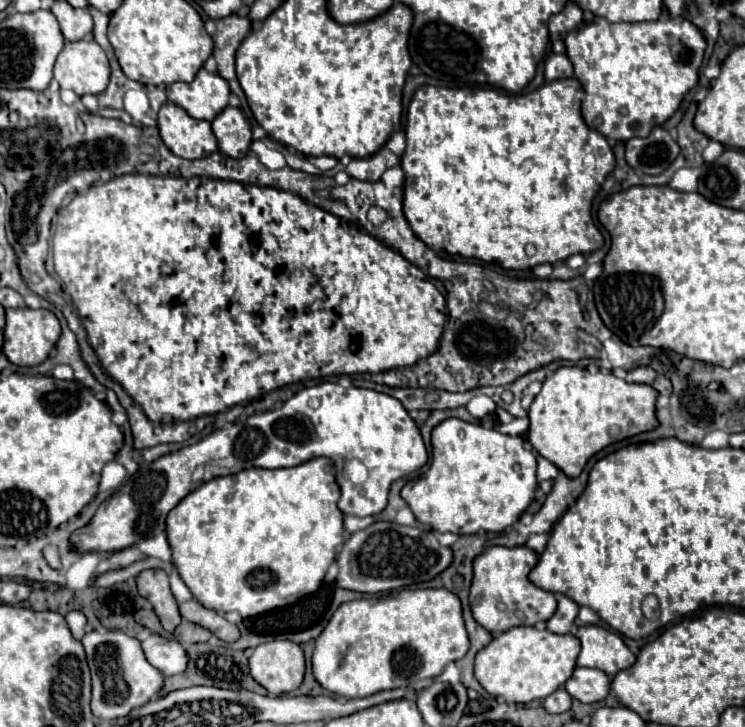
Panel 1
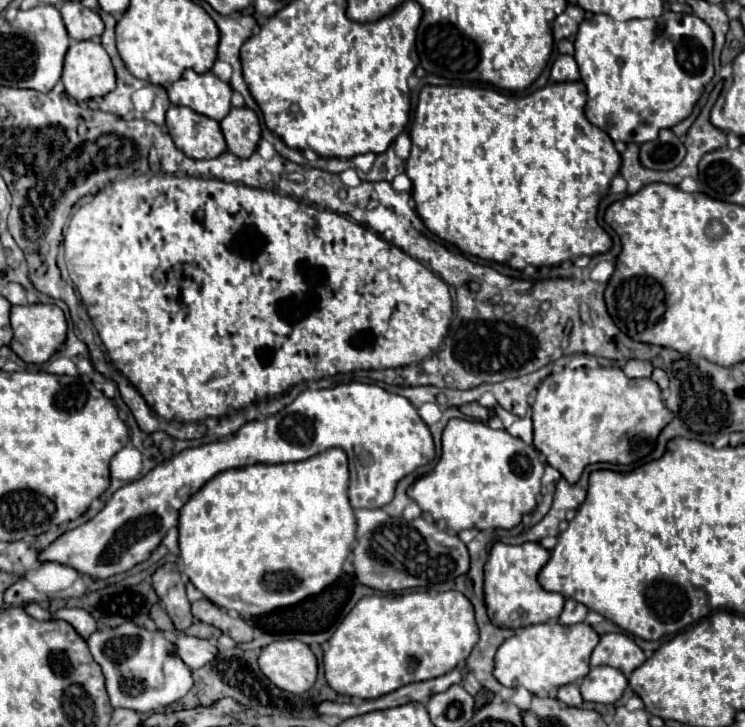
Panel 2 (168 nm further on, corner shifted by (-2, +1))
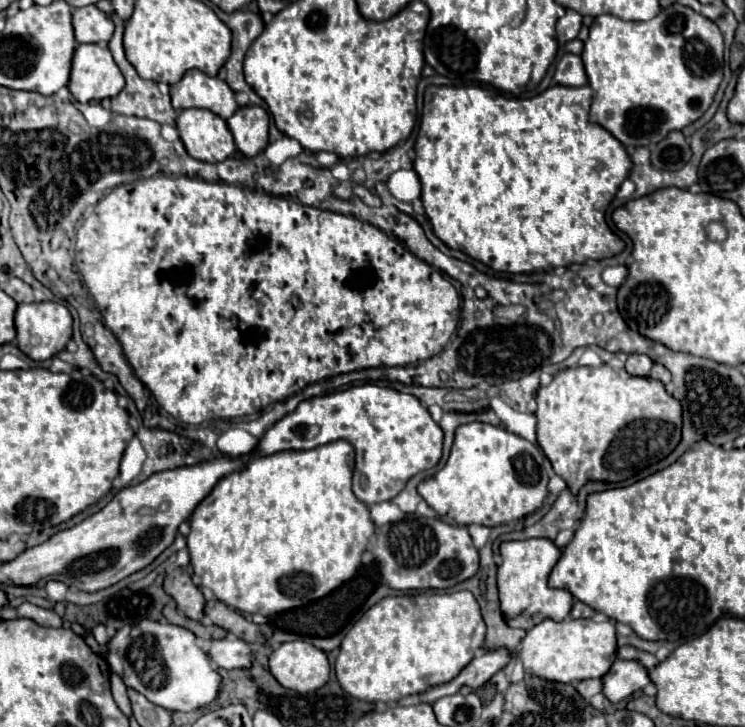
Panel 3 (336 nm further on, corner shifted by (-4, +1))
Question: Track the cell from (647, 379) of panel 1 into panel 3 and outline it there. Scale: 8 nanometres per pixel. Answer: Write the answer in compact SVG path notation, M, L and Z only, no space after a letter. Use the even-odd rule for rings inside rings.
M633 353L629 355L627 363L625 363L625 369L629 375L639 375L639 377L647 377L649 371L653 367L653 361L647 357L647 355L639 355L639 353Z

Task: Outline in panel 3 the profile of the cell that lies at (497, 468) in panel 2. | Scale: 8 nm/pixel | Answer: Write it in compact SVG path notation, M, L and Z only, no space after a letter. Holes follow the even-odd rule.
M473 421L473 423L461 425L455 431L453 449L445 467L439 469L433 477L421 481L417 491L427 501L429 507L433 507L441 517L447 517L457 525L477 523L477 525L495 527L501 523L519 521L525 515L531 515L533 511L537 511L547 497L547 481L549 481L547 459L535 443L529 443L527 439L513 435L503 427Z

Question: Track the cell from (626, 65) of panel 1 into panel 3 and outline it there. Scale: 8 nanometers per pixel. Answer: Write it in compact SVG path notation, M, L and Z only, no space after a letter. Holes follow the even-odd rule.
M679 3L663 9L651 21L623 21L613 15L595 17L589 39L583 49L583 63L589 77L589 87L595 91L589 119L605 127L625 147L649 147L671 131L683 129L697 121L713 103L723 79L723 35L707 17Z

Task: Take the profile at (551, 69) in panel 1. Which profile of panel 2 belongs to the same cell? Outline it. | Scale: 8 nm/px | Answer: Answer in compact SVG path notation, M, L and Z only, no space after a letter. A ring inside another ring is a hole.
M559 55L551 67L551 79L553 81L577 81L579 71L577 63L571 55Z

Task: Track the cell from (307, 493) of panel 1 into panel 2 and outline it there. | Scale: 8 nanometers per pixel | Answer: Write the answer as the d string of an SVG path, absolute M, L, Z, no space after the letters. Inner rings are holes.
M327 449L297 463L257 463L215 475L179 511L183 573L209 601L239 615L265 615L321 593L341 575L355 541L355 515L347 499L347 485L349 469L341 449Z

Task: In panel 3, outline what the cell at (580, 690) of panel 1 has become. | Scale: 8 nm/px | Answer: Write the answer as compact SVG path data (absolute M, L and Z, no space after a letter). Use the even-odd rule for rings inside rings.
M617 659L603 677L603 695L611 703L619 703L649 683L649 671L639 661Z

